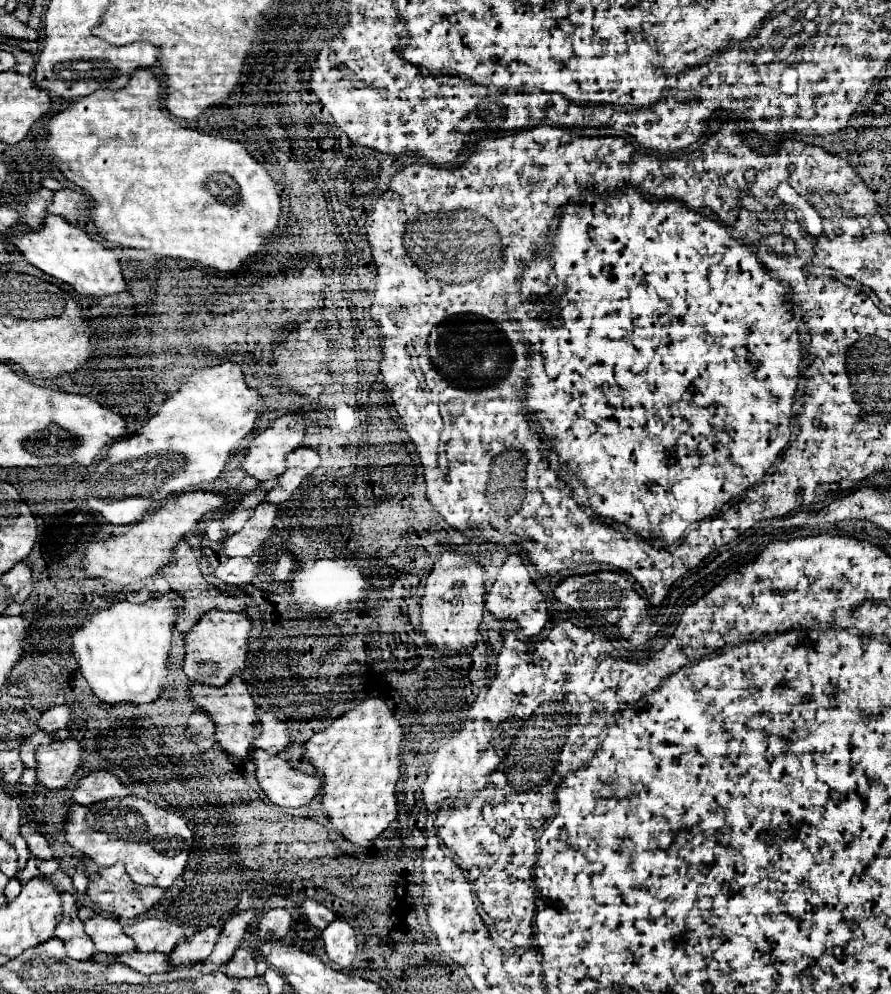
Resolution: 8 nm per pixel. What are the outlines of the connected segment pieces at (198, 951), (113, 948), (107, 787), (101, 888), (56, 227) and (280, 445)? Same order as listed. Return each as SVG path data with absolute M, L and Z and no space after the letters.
M211 926L211 928L197 932L189 940L183 940L177 946L177 950L173 950L169 954L171 962L173 960L175 962L201 962L201 960L205 960L213 952L219 936L221 936L221 928L217 928L217 926Z
M95 914L95 918L85 922L85 932L87 936L91 936L99 952L105 952L111 956L123 956L123 954L137 952L135 942L127 934L123 934L121 924L117 924L117 920L113 918Z
M99 770L99 772L91 772L85 778L81 778L75 786L73 792L73 800L77 804L89 806L107 798L123 798L131 794L131 786L127 786L125 782L121 782L115 774Z
M89 860L87 870L89 870L89 886L87 886L89 898L95 904L95 908L101 910L103 914L113 914L115 918L123 918L123 920L133 920L133 918L149 912L151 908L155 908L165 898L163 888L135 884L121 864L115 864L109 868L101 868L101 866L91 868L91 860Z
M49 214L45 218L45 228L39 232L13 232L7 234L7 238L25 254L27 262L53 278L71 284L81 296L107 296L121 292L127 286L121 266L115 260L115 252L111 248L103 248L101 242L93 240L85 230L69 224L61 216Z
M299 414L277 418L249 446L243 470L261 482L281 476L283 470L287 470L287 456L301 446L305 432L307 424Z

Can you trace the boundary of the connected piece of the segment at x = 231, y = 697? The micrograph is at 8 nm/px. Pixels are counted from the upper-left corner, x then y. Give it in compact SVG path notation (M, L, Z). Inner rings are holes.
M239 676L231 678L231 682L227 682L227 686L223 686L223 688L215 688L215 686L195 682L195 684L191 684L191 696L193 696L197 708L211 714L211 718L213 718L213 722L217 726L215 736L217 736L219 746L227 754L231 754L231 756L235 756L239 760L251 758L249 746L261 734L263 724L257 720L257 704L255 704L253 696L249 694L247 684Z

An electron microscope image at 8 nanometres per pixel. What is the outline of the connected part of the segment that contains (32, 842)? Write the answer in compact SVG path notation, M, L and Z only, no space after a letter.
M23 828L23 838L29 846L29 852L35 856L35 858L41 858L41 860L51 860L53 858L53 848L51 844L45 840L43 834L31 830L31 828Z

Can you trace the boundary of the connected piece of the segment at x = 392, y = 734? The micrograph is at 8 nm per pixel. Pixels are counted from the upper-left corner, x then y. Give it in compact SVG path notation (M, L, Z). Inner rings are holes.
M367 698L353 710L335 718L335 722L313 734L305 742L305 758L313 762L313 766L323 774L323 814L331 818L337 830L357 846L369 846L373 838L377 838L385 830L385 822L395 818L397 814L397 792L395 786L399 782L401 770L401 742L403 742L403 726L399 724L395 712L381 698Z

